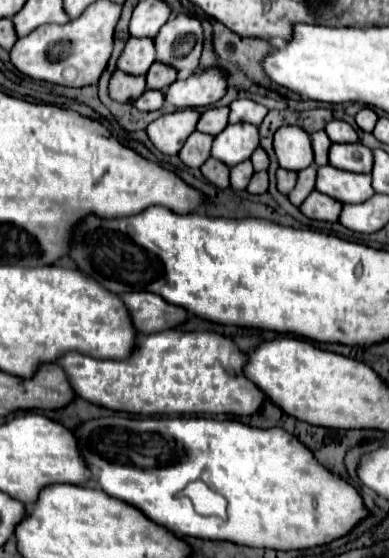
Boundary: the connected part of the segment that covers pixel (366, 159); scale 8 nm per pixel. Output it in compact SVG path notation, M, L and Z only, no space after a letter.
M334 144L330 148L330 164L348 172L372 172L372 150L364 144Z

